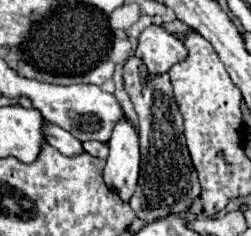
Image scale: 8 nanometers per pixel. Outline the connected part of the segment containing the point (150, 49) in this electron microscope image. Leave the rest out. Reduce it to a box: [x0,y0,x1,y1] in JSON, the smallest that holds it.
[136,26,186,74]

